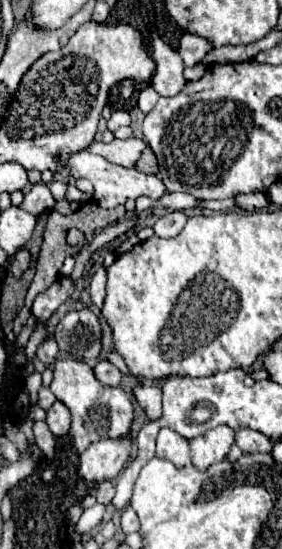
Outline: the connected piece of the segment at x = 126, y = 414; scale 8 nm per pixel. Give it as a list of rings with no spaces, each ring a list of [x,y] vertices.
[[[64,358],[54,362],[54,380],[50,384],[54,396],[64,402],[72,414],[70,434],[78,452],[84,452],[94,440],[100,438],[126,438],[132,432],[134,408],[122,388],[102,386],[94,376],[94,370],[76,358]]]

